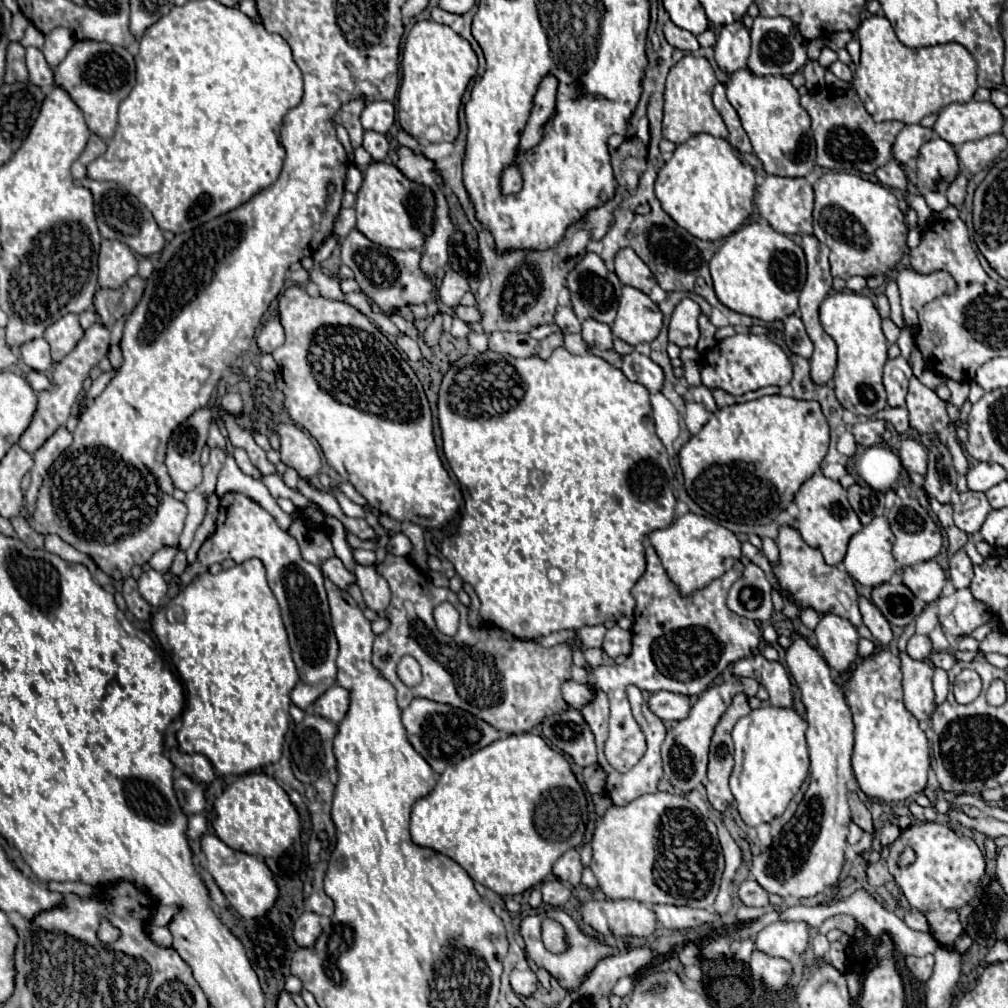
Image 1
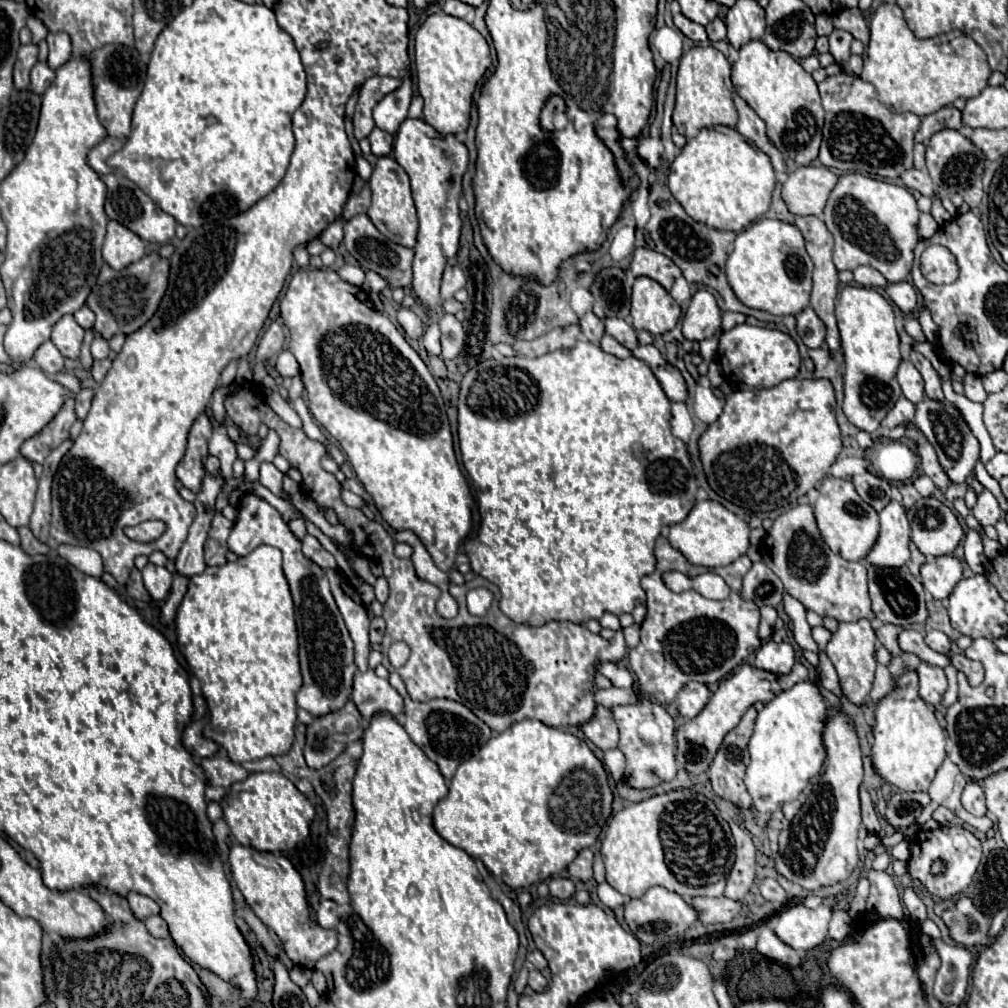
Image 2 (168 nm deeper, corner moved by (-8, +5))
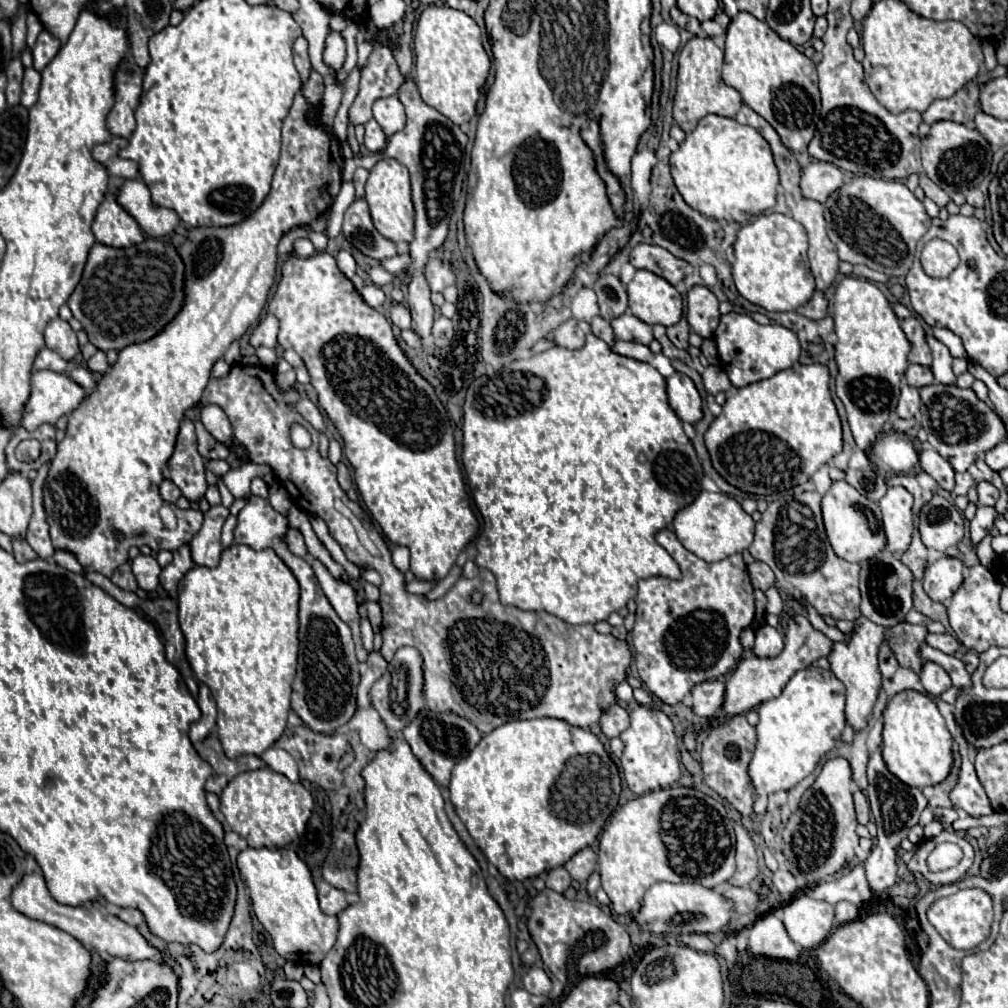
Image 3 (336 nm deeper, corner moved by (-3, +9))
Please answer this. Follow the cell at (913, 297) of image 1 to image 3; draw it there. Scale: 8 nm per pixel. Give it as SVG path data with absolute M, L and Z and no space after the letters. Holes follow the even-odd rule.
M933 327L933 335L935 335L941 343L945 343L945 345L949 347L949 351L951 351L953 357L967 359L967 351L965 351L961 339L959 339L953 331L949 331L949 329L941 329L941 327Z

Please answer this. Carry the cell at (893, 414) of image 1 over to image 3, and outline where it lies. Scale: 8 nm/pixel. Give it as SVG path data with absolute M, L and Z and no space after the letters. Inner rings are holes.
M933 383L919 389L921 393L921 425L927 431L929 443L955 471L967 471L977 457L997 443L1007 439L1007 429L995 409L981 401L973 389L959 389L957 385Z

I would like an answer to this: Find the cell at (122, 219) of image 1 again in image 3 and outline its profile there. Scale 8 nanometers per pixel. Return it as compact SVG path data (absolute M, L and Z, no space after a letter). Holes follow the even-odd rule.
M129 179L117 193L117 201L137 219L141 229L151 237L165 237L179 225L179 215L173 209L153 205L151 193L143 179Z

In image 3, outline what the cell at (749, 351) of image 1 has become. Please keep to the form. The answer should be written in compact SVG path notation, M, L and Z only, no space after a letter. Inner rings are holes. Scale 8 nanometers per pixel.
M735 311L721 315L719 327L715 331L715 343L719 349L719 361L727 371L733 387L745 387L749 383L767 379L777 371L793 367L801 351L797 335L787 327L781 327L777 323L759 325L749 315L743 315L743 313L739 315Z

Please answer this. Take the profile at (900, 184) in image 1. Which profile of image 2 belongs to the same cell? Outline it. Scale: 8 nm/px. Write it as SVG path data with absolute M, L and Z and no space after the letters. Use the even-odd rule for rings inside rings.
M906 169L902 175L900 175L902 183L908 187L908 189L918 189L922 195L932 195L938 187L932 183L930 175L918 171L918 169Z

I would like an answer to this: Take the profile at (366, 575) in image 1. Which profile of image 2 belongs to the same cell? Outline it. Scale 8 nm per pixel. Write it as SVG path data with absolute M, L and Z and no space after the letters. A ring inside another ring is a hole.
M378 577L378 579L376 579L374 591L376 591L376 599L378 599L380 603L386 603L386 599L388 599L388 595L390 595L390 587L388 587L386 577Z

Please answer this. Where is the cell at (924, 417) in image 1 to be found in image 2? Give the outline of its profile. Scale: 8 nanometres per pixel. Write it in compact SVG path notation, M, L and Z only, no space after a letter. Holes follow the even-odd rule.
M910 351L910 357L908 357L908 359L914 363L914 367L916 367L916 369L920 371L920 375L924 377L926 397L928 397L928 399L934 399L934 401L942 401L942 399L944 399L944 393L942 393L940 377L938 377L936 369L932 367L932 363L930 363L924 355L920 355L920 353L916 353L916 351Z

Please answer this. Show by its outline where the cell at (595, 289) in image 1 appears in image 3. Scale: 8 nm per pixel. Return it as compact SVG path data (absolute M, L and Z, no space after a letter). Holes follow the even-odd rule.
M599 275L595 283L595 293L599 297L601 317L613 321L627 311L627 293L615 275Z

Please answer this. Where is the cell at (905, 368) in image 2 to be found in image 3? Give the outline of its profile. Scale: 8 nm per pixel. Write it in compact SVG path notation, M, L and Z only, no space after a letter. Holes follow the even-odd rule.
M911 363L911 365L907 367L905 377L907 377L907 381L909 381L909 383L913 383L913 387L925 387L925 385L935 383L935 377L933 377L931 367L915 365L915 363Z

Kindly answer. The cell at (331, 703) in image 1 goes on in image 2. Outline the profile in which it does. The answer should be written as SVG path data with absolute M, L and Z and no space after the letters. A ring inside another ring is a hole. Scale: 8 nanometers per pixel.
M368 669L366 673L356 673L350 699L366 721L378 711L386 711L400 719L402 697L390 687L388 679L378 677L374 669Z

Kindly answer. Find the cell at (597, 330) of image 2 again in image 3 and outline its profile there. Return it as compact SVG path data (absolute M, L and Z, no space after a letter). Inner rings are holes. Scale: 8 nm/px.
M595 317L595 319L591 321L591 327L593 327L593 333L595 333L599 339L603 339L603 341L609 343L609 345L615 343L615 335L613 335L613 329L611 329L611 323L609 323L609 321L605 321L603 317Z

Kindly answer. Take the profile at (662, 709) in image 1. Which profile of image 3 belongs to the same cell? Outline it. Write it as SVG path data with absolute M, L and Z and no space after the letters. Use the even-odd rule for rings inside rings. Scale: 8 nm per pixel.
M705 681L693 687L693 711L699 717L715 717L725 701L725 683L723 681Z

